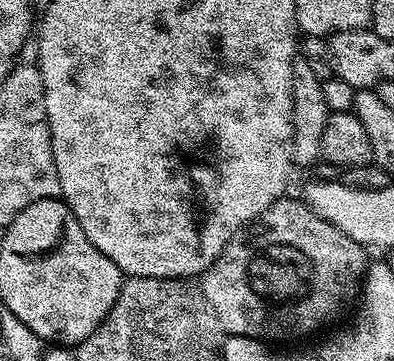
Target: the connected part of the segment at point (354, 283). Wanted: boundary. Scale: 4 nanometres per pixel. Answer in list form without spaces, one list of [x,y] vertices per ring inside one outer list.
[[[280,199],[275,201],[260,217],[256,217],[250,225],[240,229],[232,237],[230,243],[224,247],[216,261],[201,275],[203,294],[209,303],[209,307],[213,307],[213,311],[217,315],[217,323],[221,323],[224,334],[232,337],[255,337],[259,341],[266,341],[268,343],[283,343],[286,337],[307,337],[310,333],[317,332],[322,325],[327,325],[330,321],[337,320],[346,311],[347,304],[351,300],[352,304],[360,292],[369,264],[369,256],[367,257],[368,250],[353,239],[349,239],[349,235],[345,235],[345,231],[333,227],[333,223],[329,223],[325,219],[318,217],[302,200],[287,200]]]

